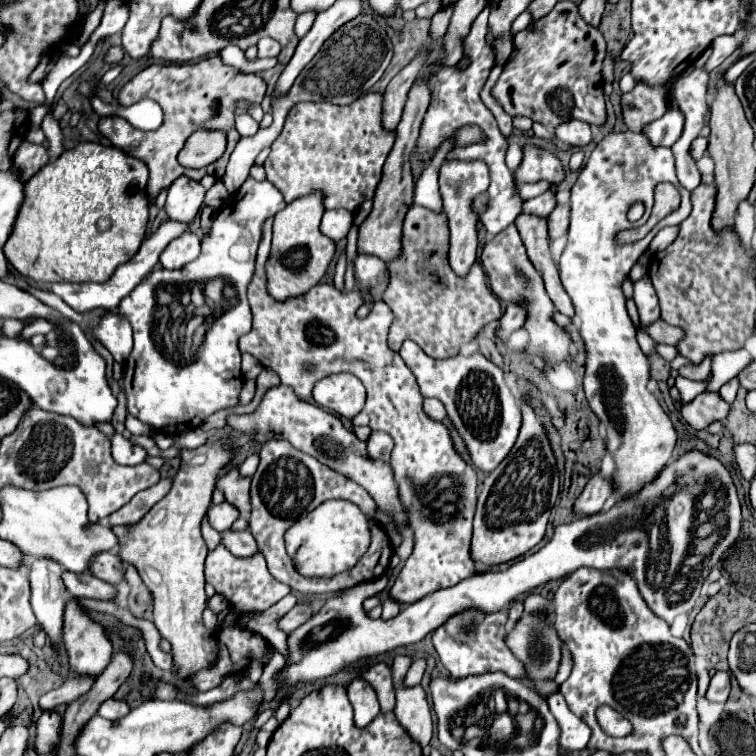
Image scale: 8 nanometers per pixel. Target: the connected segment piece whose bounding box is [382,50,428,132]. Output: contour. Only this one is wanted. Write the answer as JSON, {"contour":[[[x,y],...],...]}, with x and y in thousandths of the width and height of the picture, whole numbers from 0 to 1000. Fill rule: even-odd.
{"contour":[[[556,66],[553,74],[534,90],[529,93],[529,98],[524,98],[519,103],[519,108],[513,111],[513,116],[508,119],[508,138],[505,138],[505,169],[508,172],[521,172],[529,161],[532,153],[532,143],[534,143],[534,132],[540,130],[540,116],[545,116],[550,101],[556,101],[556,93],[561,87],[561,79],[566,74],[566,66]]]}

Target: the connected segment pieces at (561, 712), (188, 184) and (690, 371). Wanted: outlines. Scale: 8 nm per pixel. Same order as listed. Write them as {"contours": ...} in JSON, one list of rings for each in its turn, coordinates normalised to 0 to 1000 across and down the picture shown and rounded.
{"contours":[[[[733,915],[730,921],[725,921],[725,934],[728,934],[728,942],[733,944],[733,950],[741,960],[741,968],[743,968],[741,987],[749,995],[772,992],[780,979],[780,963],[751,939],[746,921],[741,915]]],[[[238,235],[222,249],[222,262],[220,262],[220,283],[222,291],[230,294],[243,294],[251,296],[259,283],[265,280],[265,272],[270,267],[270,246],[265,241]]],[[[934,474],[934,476],[931,476],[929,481],[923,481],[923,484],[902,484],[897,492],[899,492],[899,497],[905,497],[905,500],[913,500],[913,503],[918,504],[931,504],[939,495],[939,476]]]]}

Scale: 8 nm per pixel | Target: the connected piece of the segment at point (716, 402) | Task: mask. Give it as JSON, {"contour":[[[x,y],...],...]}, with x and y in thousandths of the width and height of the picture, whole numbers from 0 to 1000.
{"contour":[[[929,519],[913,534],[902,534],[902,550],[918,569],[931,569],[947,556],[963,550],[966,537],[947,519]]]}

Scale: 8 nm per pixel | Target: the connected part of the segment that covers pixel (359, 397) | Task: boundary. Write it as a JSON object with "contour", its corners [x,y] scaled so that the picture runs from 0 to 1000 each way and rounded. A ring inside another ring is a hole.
{"contour":[[[439,495],[415,511],[415,532],[429,542],[450,542],[460,553],[471,550],[484,532],[484,516],[466,495]]]}

